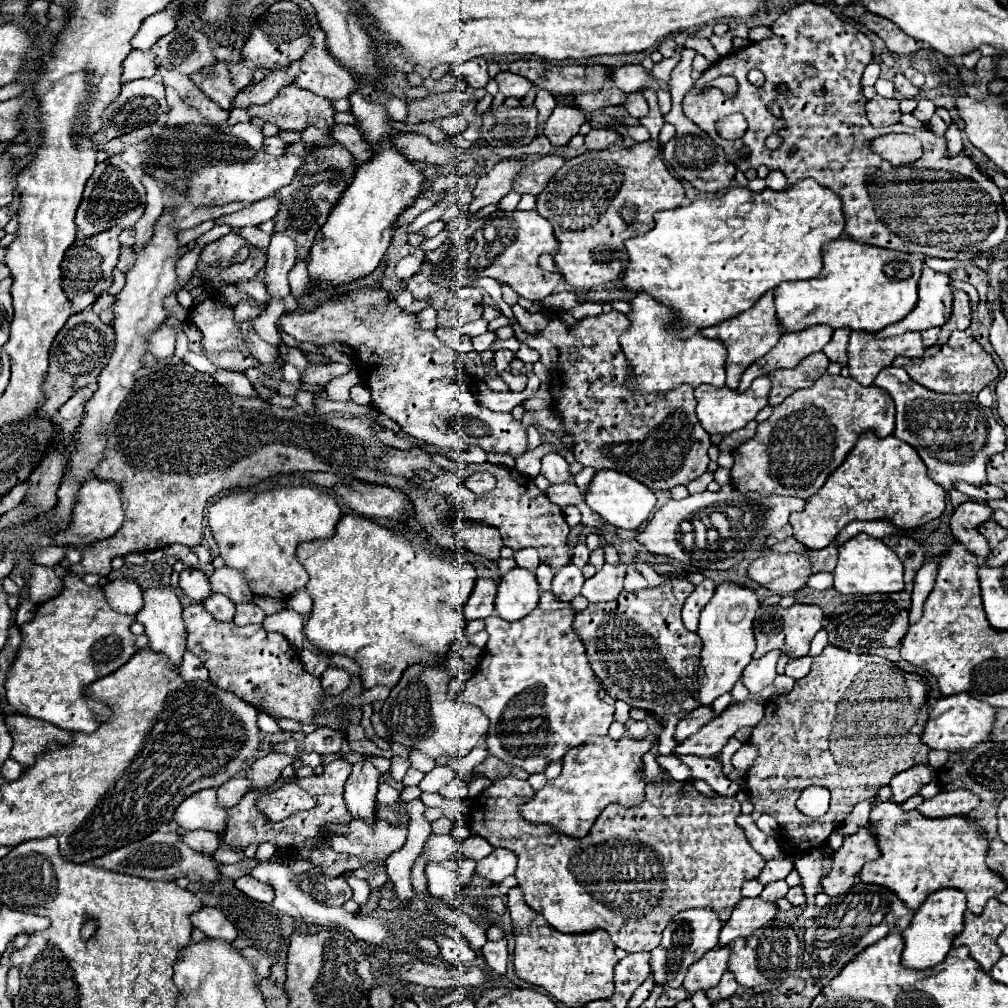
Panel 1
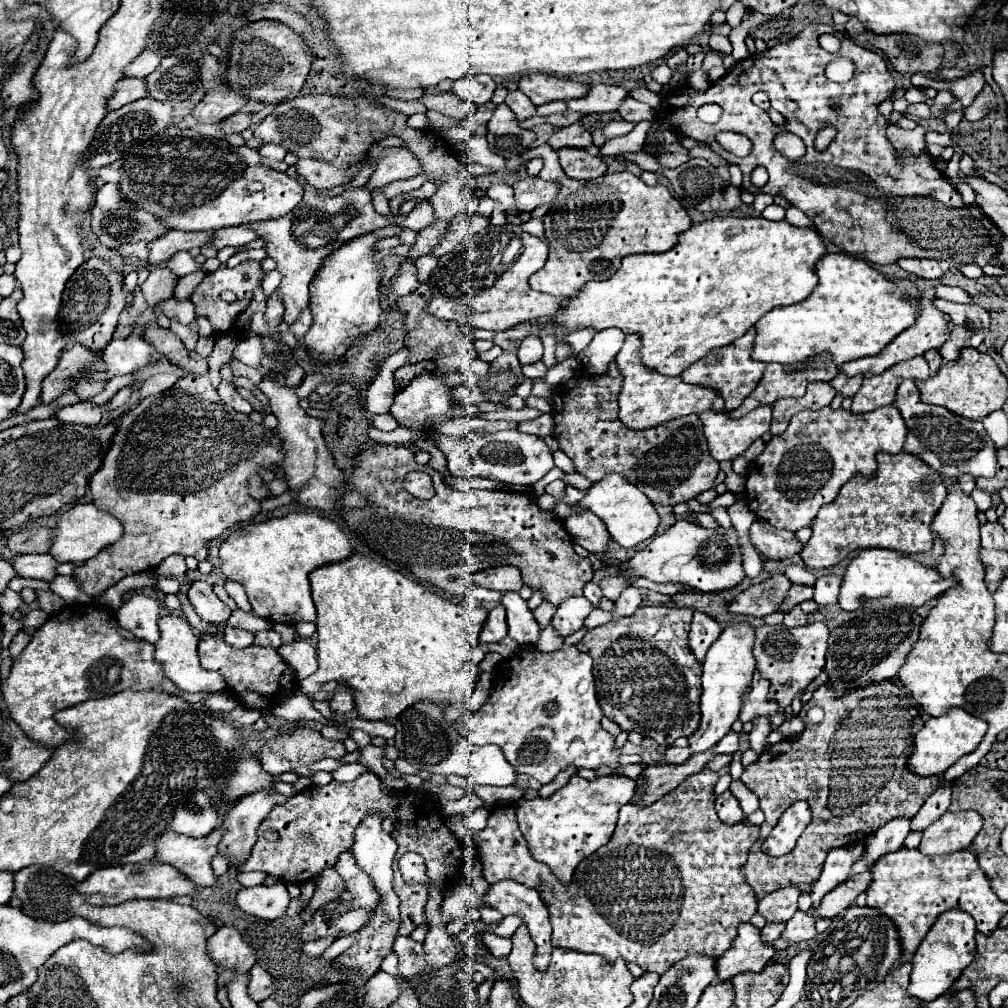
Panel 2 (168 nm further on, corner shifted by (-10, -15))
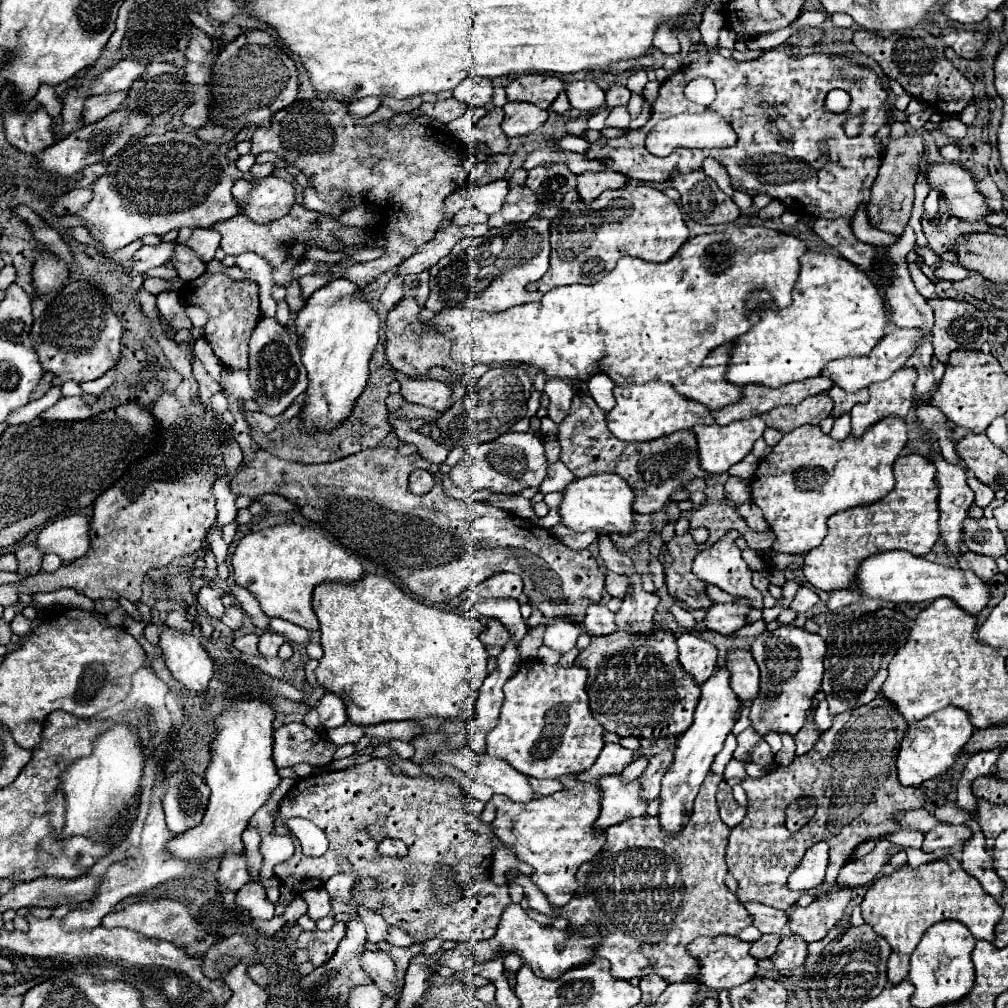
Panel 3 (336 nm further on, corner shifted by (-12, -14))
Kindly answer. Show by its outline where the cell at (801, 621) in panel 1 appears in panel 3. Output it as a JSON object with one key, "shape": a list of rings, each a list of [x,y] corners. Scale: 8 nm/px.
{"shape":[[[780,626],[772,632],[762,632],[756,636],[752,644],[752,656],[760,668],[760,692],[754,698],[750,706],[750,726],[760,734],[766,736],[768,732],[778,732],[778,734],[790,734],[796,736],[798,730],[806,722],[806,714],[812,706],[812,698],[822,690],[822,674],[824,674],[824,654],[826,654],[826,642],[818,634],[810,634],[804,628],[796,626]]]}

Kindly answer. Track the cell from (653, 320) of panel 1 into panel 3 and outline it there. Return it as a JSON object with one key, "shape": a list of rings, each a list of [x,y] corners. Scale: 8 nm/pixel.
{"shape":[[[648,382],[642,386],[628,384],[628,386],[616,386],[614,388],[616,406],[612,412],[608,412],[606,422],[608,430],[624,442],[650,442],[662,436],[668,436],[678,430],[692,430],[696,424],[714,424],[714,418],[710,410],[694,400],[686,400],[680,396],[672,384],[664,382]]]}

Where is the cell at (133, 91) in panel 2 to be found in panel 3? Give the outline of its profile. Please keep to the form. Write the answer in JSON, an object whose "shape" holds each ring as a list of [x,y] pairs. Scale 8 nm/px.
{"shape":[[[126,92],[90,96],[88,102],[84,104],[84,124],[94,124],[94,122],[102,120],[104,116],[112,114],[114,110],[118,110],[124,100],[126,100]]]}

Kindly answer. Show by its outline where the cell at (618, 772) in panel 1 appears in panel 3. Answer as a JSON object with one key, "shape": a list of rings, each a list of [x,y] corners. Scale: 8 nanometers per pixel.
{"shape":[[[578,782],[570,790],[542,796],[528,804],[518,804],[504,796],[494,796],[490,802],[498,808],[494,818],[496,836],[514,850],[520,862],[532,866],[530,878],[548,898],[550,906],[564,906],[578,888],[576,870],[592,860],[606,842],[606,836],[596,834],[592,828],[600,814],[600,790]]]}

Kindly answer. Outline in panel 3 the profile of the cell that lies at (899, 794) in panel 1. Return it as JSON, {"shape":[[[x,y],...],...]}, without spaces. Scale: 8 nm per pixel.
{"shape":[[[878,840],[876,848],[868,856],[856,858],[854,862],[846,862],[842,870],[838,872],[836,886],[838,888],[858,888],[858,886],[870,884],[874,876],[890,862],[890,856],[888,856],[890,846],[892,844],[886,840]]]}

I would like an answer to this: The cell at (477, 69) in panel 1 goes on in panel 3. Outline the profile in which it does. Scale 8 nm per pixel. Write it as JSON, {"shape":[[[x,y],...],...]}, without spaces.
{"shape":[[[470,76],[466,80],[462,80],[456,88],[454,88],[454,96],[468,104],[470,108],[474,106],[484,106],[490,102],[492,98],[492,82],[488,78],[482,76]]]}

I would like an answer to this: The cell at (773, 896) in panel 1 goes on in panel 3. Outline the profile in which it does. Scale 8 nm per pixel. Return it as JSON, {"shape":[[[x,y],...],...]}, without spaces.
{"shape":[[[762,934],[750,948],[752,958],[756,958],[756,960],[770,958],[774,954],[778,942],[780,942],[780,934]]]}

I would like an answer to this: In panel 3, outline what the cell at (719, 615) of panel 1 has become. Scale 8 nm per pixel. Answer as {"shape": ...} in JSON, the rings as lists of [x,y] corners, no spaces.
{"shape":[[[716,668],[714,676],[700,686],[702,694],[700,694],[700,700],[698,700],[698,706],[694,712],[694,722],[676,742],[674,762],[668,768],[668,774],[664,774],[664,778],[662,778],[662,790],[658,796],[660,798],[658,820],[660,820],[660,828],[666,834],[678,834],[686,826],[686,822],[692,814],[694,798],[696,798],[706,774],[710,772],[710,766],[712,766],[716,754],[722,750],[724,740],[736,722],[734,716],[740,708],[740,702],[738,702],[736,694],[732,692],[728,678],[730,676],[728,676],[726,668]]]}

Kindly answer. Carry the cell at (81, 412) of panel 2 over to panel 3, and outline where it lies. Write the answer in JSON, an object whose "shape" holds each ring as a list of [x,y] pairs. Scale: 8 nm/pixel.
{"shape":[[[60,398],[52,408],[40,414],[42,420],[86,420],[92,416],[90,406],[82,398]]]}

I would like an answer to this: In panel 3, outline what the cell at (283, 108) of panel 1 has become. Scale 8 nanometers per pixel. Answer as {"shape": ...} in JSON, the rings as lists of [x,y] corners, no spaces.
{"shape":[[[304,100],[280,110],[272,118],[272,126],[258,128],[252,136],[254,156],[274,152],[278,158],[296,166],[310,182],[320,198],[336,204],[342,198],[352,198],[354,206],[364,204],[374,212],[374,228],[386,238],[384,256],[370,262],[358,262],[348,268],[340,264],[318,262],[314,272],[300,278],[302,298],[308,300],[320,286],[332,278],[352,278],[360,290],[374,278],[396,268],[412,256],[422,244],[436,236],[444,218],[444,200],[448,194],[470,182],[472,164],[462,144],[454,136],[434,132],[420,124],[398,126],[394,122],[362,126],[348,114],[344,102],[338,100]]]}

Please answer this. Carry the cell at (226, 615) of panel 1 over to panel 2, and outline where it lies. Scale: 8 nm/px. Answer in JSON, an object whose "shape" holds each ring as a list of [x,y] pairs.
{"shape":[[[226,625],[222,633],[224,633],[224,641],[232,647],[238,647],[238,649],[252,645],[252,641],[254,641],[254,635],[250,631],[242,631],[242,629],[236,629],[230,625]]]}

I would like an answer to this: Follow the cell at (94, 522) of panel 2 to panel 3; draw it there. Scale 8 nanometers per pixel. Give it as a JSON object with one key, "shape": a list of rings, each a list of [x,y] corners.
{"shape":[[[72,514],[68,518],[58,518],[46,524],[38,534],[34,544],[40,546],[42,554],[56,554],[64,562],[74,562],[84,556],[90,546],[88,518],[84,514]]]}

